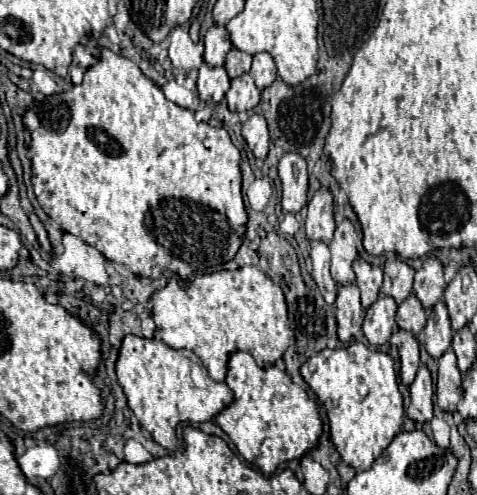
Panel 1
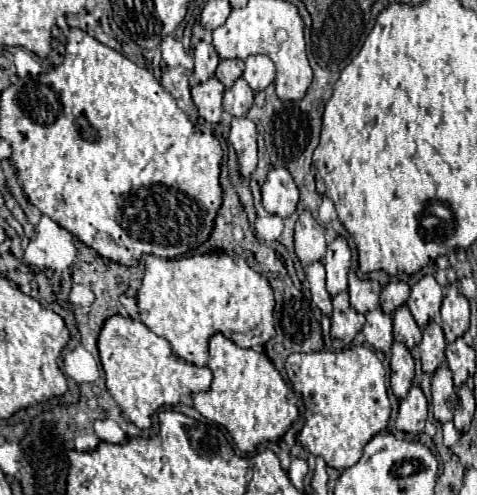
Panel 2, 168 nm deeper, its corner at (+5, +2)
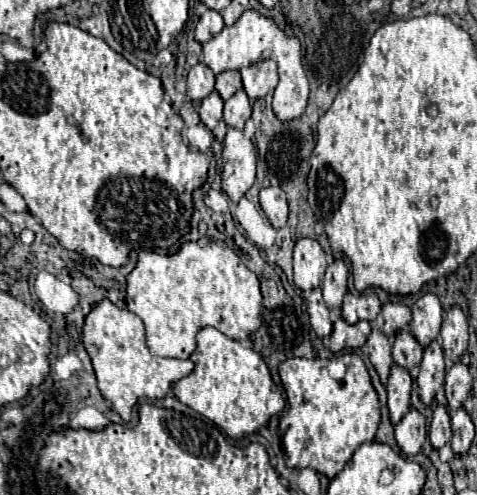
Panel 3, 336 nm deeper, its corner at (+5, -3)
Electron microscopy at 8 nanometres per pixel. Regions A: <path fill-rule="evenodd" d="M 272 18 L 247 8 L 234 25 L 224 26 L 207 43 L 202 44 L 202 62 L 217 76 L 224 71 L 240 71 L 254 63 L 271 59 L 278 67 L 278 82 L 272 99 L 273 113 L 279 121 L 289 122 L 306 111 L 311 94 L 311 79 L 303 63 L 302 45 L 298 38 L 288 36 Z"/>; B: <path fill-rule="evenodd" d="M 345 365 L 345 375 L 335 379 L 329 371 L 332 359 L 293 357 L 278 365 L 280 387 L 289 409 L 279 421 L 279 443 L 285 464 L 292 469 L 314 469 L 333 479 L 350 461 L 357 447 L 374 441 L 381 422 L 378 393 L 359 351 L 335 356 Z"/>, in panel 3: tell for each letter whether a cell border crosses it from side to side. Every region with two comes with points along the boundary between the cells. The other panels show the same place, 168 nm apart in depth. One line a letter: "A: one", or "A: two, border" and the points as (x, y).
A: one
B: one

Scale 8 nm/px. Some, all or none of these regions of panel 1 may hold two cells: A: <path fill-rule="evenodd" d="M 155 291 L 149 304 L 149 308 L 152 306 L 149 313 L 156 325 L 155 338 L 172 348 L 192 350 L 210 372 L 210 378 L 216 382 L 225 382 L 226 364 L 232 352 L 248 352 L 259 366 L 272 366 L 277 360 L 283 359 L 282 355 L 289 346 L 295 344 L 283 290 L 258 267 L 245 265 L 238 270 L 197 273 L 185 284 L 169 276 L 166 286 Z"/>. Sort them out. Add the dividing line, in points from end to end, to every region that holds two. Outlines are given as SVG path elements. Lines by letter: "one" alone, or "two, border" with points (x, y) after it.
A: one

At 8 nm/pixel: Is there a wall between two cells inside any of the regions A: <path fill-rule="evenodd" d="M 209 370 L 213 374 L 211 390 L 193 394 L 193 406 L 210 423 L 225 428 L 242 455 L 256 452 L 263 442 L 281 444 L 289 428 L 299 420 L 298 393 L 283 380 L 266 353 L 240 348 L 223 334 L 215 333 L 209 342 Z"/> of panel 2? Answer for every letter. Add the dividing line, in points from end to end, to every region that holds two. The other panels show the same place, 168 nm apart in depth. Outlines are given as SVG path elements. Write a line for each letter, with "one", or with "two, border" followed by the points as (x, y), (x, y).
A: one

